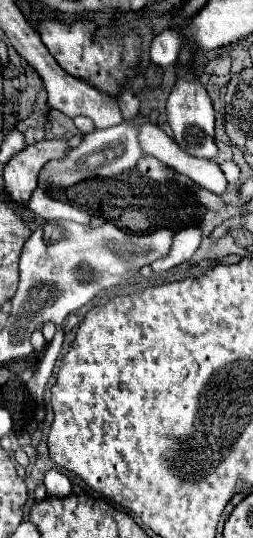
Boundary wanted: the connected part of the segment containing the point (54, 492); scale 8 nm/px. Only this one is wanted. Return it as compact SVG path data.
M55 469L45 473L45 487L47 487L47 495L51 497L69 497L73 493L71 481L61 471Z

